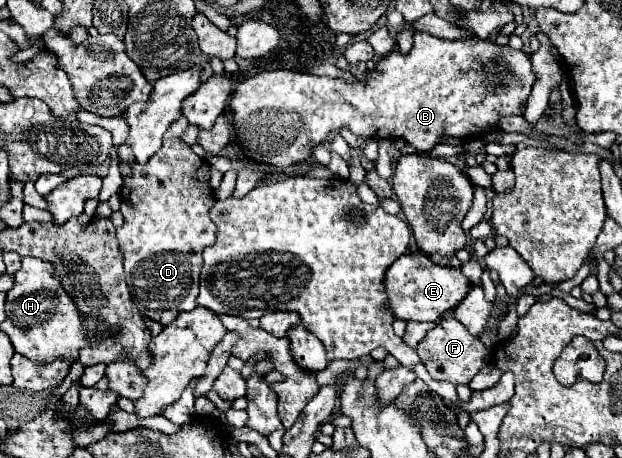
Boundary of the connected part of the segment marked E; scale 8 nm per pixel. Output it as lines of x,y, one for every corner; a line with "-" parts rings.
404,254
386,270
384,288
388,296
386,308
392,312
394,318
406,322
432,322
438,320
446,310
462,302
462,298
470,290
470,282
460,270
442,268
424,254

